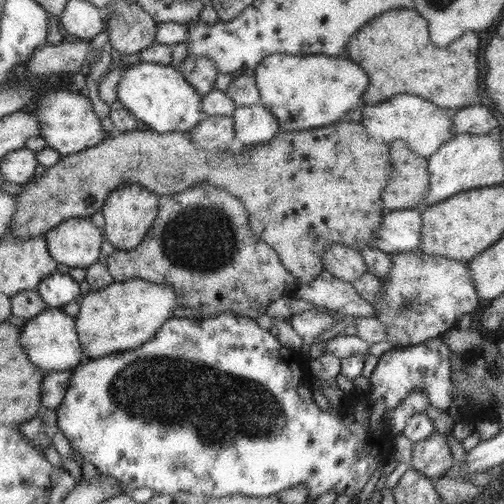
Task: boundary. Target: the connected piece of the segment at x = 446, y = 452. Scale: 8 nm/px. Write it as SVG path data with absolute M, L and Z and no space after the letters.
M438 432L413 443L411 469L427 478L442 478L454 469L457 462L446 443L446 437Z

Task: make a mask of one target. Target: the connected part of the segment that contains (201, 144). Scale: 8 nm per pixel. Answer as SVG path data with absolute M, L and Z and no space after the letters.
M232 116L206 117L189 131L189 137L197 148L212 149L235 146Z

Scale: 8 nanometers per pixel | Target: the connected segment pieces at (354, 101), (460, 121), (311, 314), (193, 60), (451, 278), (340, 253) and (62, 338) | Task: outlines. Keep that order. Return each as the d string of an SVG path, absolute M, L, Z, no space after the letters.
M270 55L255 66L253 77L256 79L262 106L274 115L282 129L288 131L304 131L344 119L348 112L356 110L364 102L362 92L368 86L368 76L364 70L358 68L358 64L326 55Z
M483 104L458 109L452 116L453 134L489 134L498 131L498 118Z
M307 309L291 315L290 319L290 324L293 326L293 329L296 330L303 339L304 349L311 346L313 338L316 338L316 336L324 332L324 330L336 324L336 321L330 317L328 310L324 311L324 313L320 313Z
M188 54L176 68L182 73L186 82L189 82L202 97L214 89L214 81L217 74L220 73L213 60L193 54Z
M419 250L412 252L400 252L391 255L391 267L389 268L388 274L385 277L379 278L383 288L381 297L373 302L375 317L385 324L387 340L390 341L390 344L393 344L394 347L408 347L409 345L417 345L426 342L433 343L437 337L442 337L447 330L454 327L463 314L471 314L471 312L474 312L474 309L478 306L478 302L480 302L480 298L477 295L472 279L469 278L469 268L467 264L468 261L460 262L459 260L450 260L445 256L430 256L429 254L422 253Z
M330 244L321 259L323 267L344 282L353 283L356 278L368 272L362 255L356 249L342 244Z
M62 307L47 308L38 316L21 322L20 327L19 343L22 350L28 355L28 360L44 374L74 369L83 357L75 317L64 313Z

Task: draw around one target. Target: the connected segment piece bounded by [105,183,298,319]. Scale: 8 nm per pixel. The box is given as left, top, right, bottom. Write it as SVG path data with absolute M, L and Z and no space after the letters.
M200 183L181 193L159 195L158 208L152 228L146 233L140 246L130 251L115 249L112 254L106 256L105 265L115 282L142 279L169 284L177 292L179 306L196 312L198 319L208 319L222 313L255 319L260 314L266 314L266 307L271 302L280 296L292 295L296 290L297 278L286 270L278 253L262 242L251 229L245 204L226 190L218 190L210 183Z

